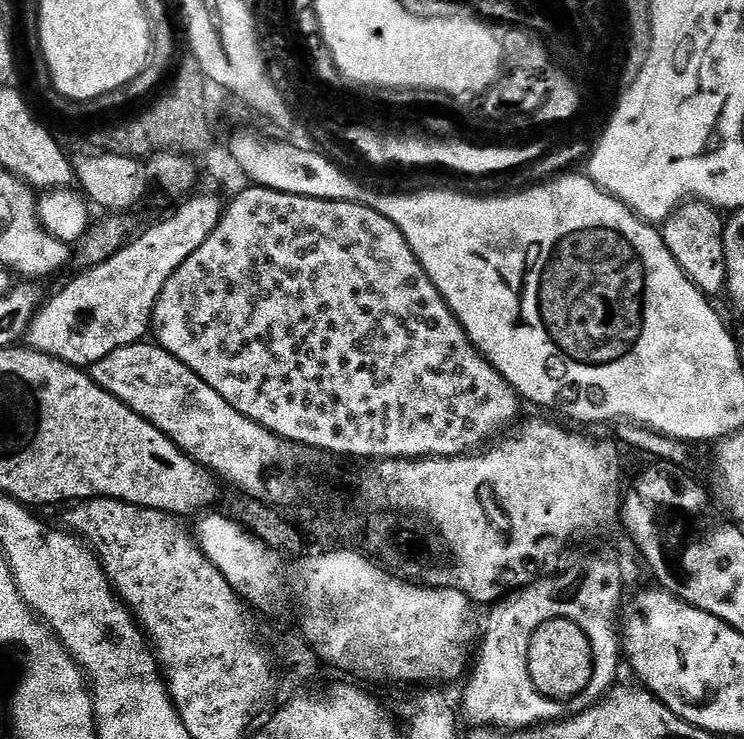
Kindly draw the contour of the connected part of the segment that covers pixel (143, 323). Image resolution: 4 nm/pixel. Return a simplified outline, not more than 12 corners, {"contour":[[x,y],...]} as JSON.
{"contour":[[196,196],[41,307],[26,344],[91,366],[149,335],[226,211]]}

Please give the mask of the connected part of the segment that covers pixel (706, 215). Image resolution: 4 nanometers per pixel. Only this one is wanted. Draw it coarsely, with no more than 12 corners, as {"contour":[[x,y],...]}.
{"contour":[[684,202],[662,225],[674,262],[716,297],[726,280],[724,223]]}

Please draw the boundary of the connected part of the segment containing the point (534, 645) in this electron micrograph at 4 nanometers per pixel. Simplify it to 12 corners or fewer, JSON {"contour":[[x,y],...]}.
{"contour":[[570,619],[538,626],[529,672],[570,702],[594,680],[589,638]]}

